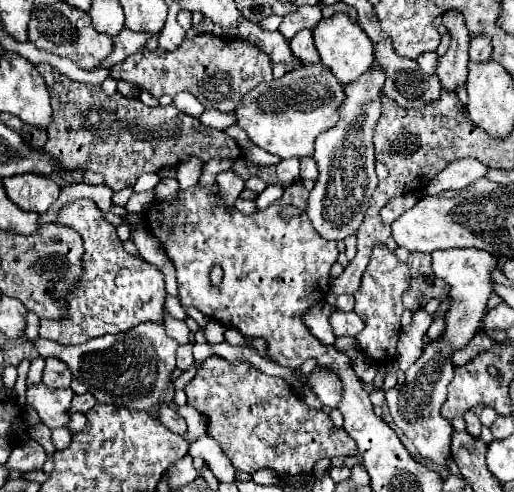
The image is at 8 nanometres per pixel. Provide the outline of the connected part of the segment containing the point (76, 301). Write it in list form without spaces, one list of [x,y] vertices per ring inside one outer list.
[[[78,199],[62,207],[58,223],[68,225],[82,235],[84,275],[80,285],[68,295],[68,317],[64,321],[40,319],[40,337],[74,345],[106,333],[128,331],[142,321],[164,319],[164,273],[142,257],[124,251],[116,227],[102,217],[102,211],[92,199]]]

